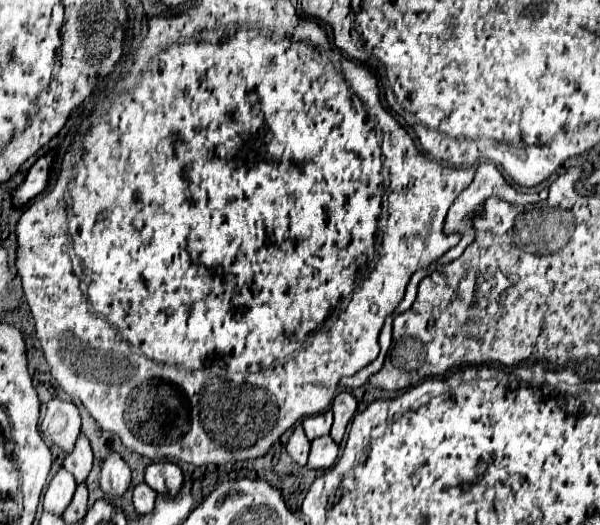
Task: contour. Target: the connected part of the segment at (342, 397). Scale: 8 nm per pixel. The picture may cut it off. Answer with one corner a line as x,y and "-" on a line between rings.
338,393
334,403
332,403
332,411
334,411
334,425
332,425
332,431
330,431
330,437
340,443
344,433
346,433
346,427
350,423
350,419
354,417
356,413
356,399
350,395
350,393

